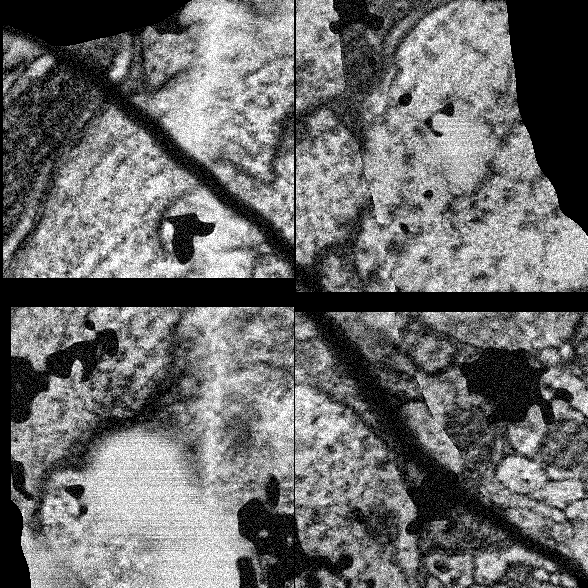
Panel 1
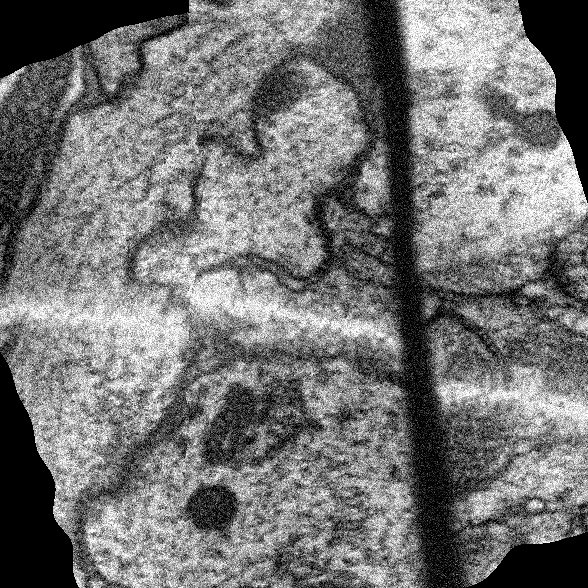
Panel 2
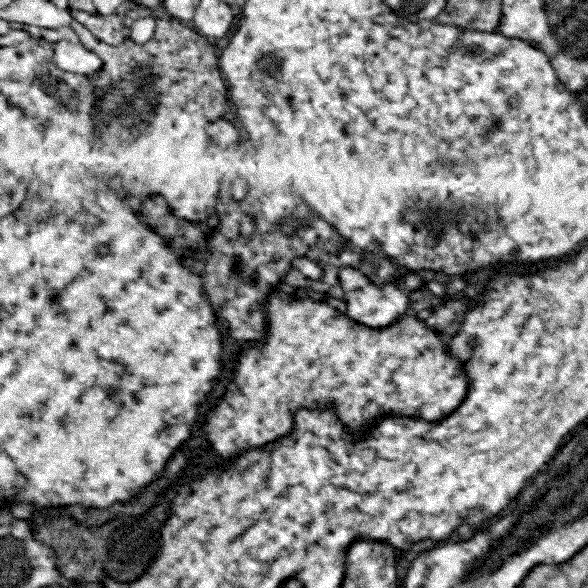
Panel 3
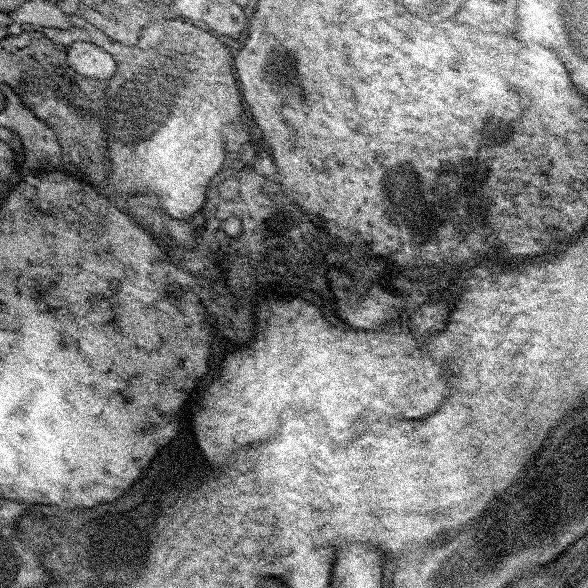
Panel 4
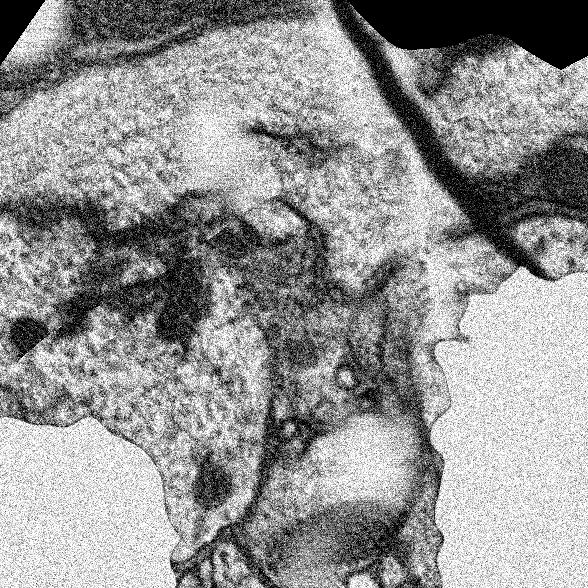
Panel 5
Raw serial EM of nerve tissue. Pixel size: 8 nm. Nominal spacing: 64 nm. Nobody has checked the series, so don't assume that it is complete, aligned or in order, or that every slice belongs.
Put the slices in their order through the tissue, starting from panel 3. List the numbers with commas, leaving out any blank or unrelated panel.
3, 4, 5, 1, 2

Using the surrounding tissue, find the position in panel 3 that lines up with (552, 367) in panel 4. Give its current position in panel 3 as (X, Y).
(566, 368)

